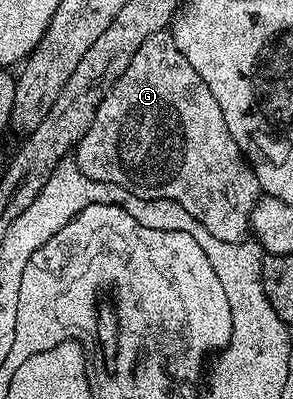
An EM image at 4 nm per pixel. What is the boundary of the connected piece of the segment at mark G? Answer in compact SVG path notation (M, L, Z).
M172 31L156 32L139 46L131 66L123 70L119 82L103 98L87 134L77 143L75 155L81 159L81 168L89 176L101 176L101 180L117 180L117 184L129 184L137 192L149 192L149 196L173 196L181 200L185 208L201 212L201 220L225 236L222 242L237 240L241 232L251 232L253 208L263 193L253 167L245 159L245 153L239 150L215 94L207 90L207 82L195 74L195 66L183 58L179 46L175 46Z

